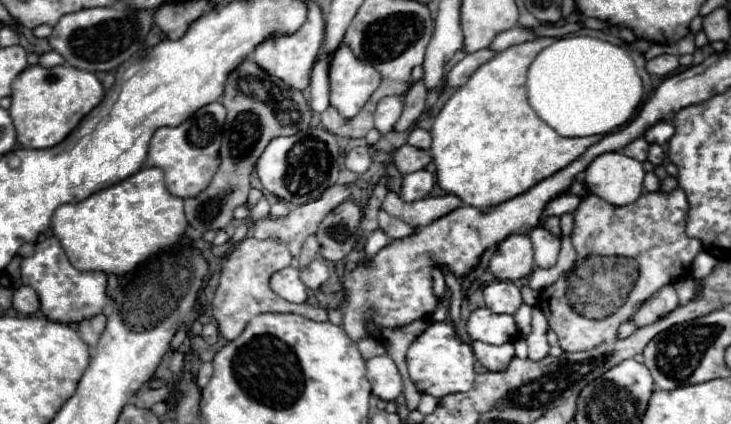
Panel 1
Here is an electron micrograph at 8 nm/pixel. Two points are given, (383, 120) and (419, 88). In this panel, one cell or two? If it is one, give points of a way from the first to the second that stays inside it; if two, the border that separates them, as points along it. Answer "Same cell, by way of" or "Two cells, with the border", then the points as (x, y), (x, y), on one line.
Two cells, with the border (394, 130), (395, 124), (401, 117), (404, 108), (403, 96)

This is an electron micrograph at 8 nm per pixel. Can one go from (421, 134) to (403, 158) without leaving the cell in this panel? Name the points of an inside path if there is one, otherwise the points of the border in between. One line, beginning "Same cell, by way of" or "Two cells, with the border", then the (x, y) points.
Two cells, with the border (407, 142), (410, 145), (417, 147), (418, 149), (430, 150)

